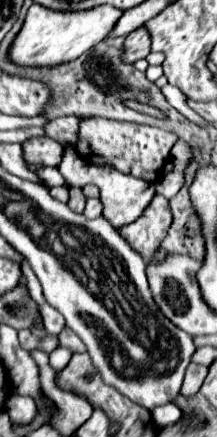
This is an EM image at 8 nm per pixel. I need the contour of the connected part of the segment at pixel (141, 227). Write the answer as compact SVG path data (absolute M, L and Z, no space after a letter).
M154 195L150 205L144 209L144 213L130 225L120 227L120 235L128 241L128 245L148 261L156 249L160 247L162 239L166 237L166 231L172 223L168 199L162 195Z

